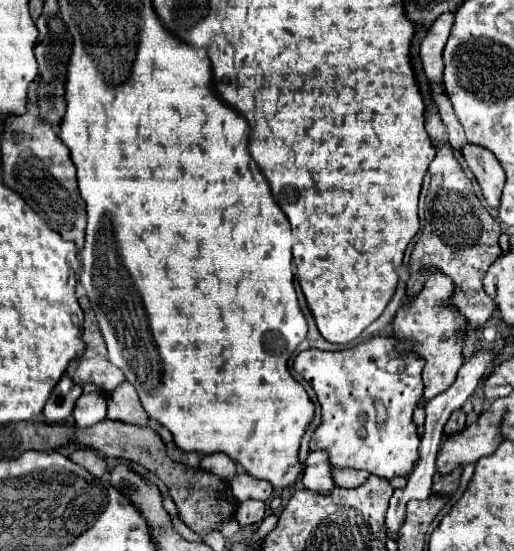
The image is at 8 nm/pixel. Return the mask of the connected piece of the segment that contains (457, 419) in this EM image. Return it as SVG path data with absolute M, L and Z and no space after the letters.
M458 409L458 411L454 411L454 413L450 415L448 423L444 426L444 433L451 435L462 431L462 429L464 429L464 423L466 423L466 413L464 413L462 409Z

